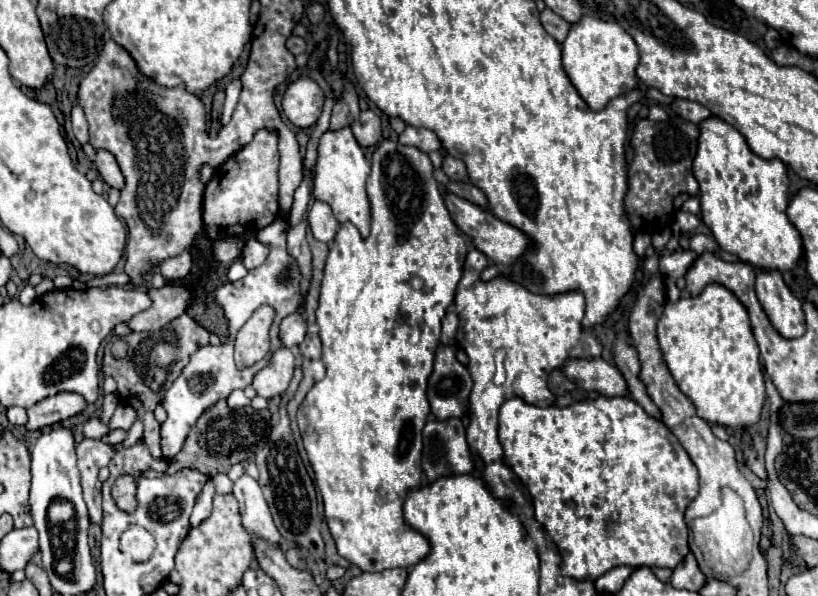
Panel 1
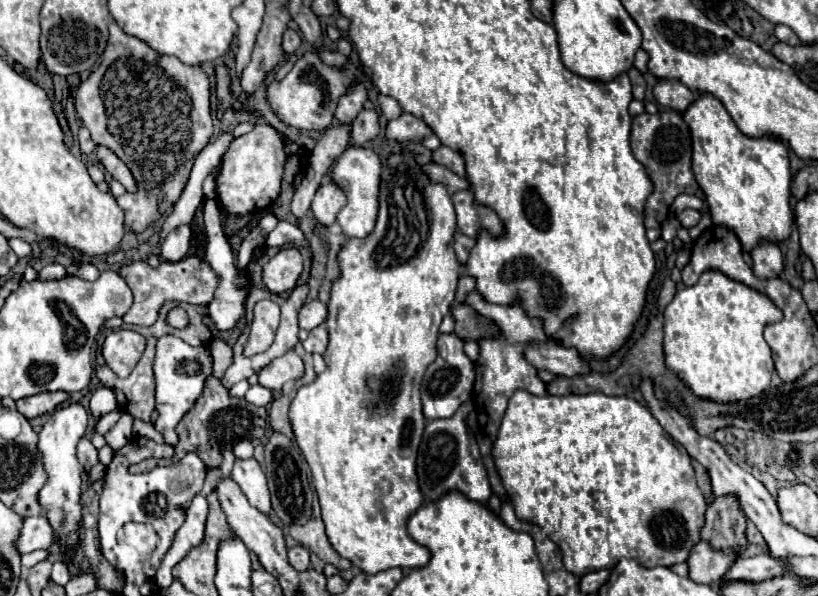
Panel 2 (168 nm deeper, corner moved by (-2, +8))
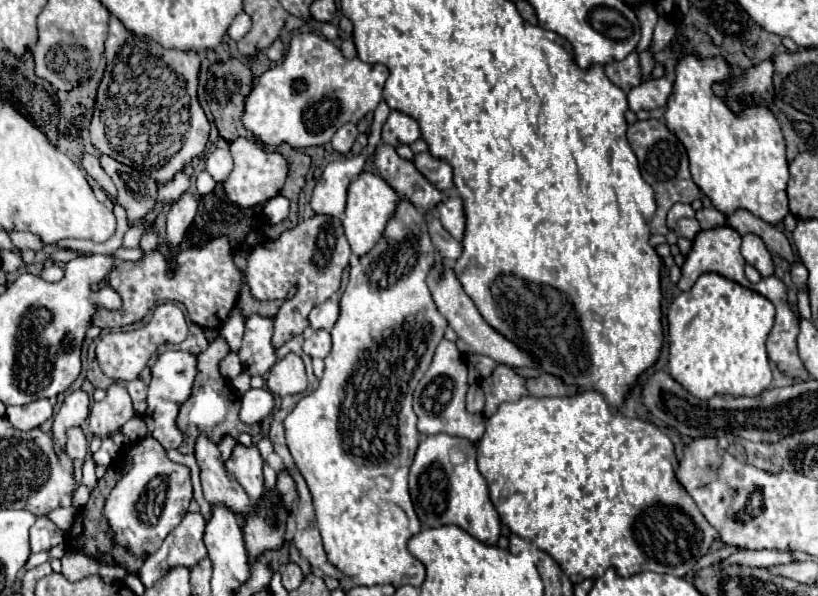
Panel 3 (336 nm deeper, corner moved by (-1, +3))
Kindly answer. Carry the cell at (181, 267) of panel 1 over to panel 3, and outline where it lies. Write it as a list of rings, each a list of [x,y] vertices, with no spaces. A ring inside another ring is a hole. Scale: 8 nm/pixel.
[[[184,193],[170,209],[168,213],[168,223],[166,223],[166,237],[168,237],[168,247],[172,251],[178,249],[178,245],[184,239],[184,233],[188,231],[188,227],[192,225],[194,217],[196,217],[196,207],[198,207],[198,199],[190,193]]]

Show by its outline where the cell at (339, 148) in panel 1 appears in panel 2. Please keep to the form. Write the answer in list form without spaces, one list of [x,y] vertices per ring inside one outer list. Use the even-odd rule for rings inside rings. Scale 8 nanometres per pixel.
[[[357,146],[347,148],[333,166],[333,182],[339,184],[347,196],[347,204],[337,214],[337,222],[341,224],[343,234],[347,238],[367,238],[373,232],[379,210],[379,180],[381,180],[381,160],[373,150],[367,148]]]

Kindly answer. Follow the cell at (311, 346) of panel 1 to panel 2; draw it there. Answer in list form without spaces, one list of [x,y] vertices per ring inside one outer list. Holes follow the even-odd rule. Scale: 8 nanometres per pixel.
[[[325,324],[317,326],[315,330],[311,330],[309,336],[307,336],[307,340],[303,342],[303,346],[305,346],[307,352],[323,354],[325,348],[327,348],[327,328],[325,328]]]

